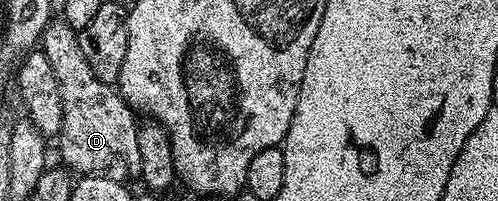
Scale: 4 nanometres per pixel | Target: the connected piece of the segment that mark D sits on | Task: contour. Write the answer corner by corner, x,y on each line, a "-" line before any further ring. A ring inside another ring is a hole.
62,18
52,19
43,31
41,50
49,58
49,66
53,66
53,74
57,74
57,86
61,90
63,121
57,143
59,143
59,156
64,160
62,163
79,176
107,175
114,180
126,181
130,172
131,175
138,174
141,170
141,150
137,150
139,124
136,113
112,85
101,82
101,78
93,74
89,62
85,62
85,54
81,54
78,31
68,26
67,21

